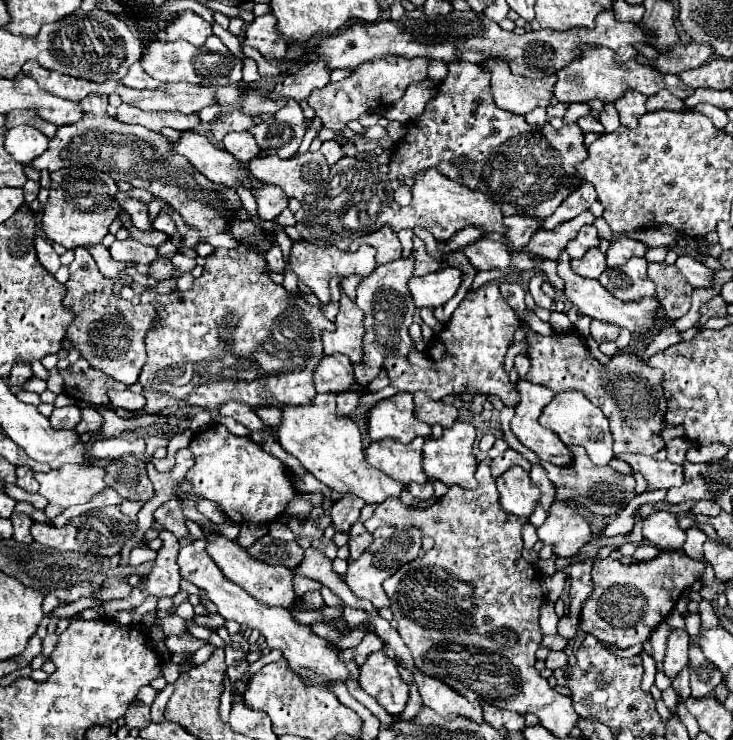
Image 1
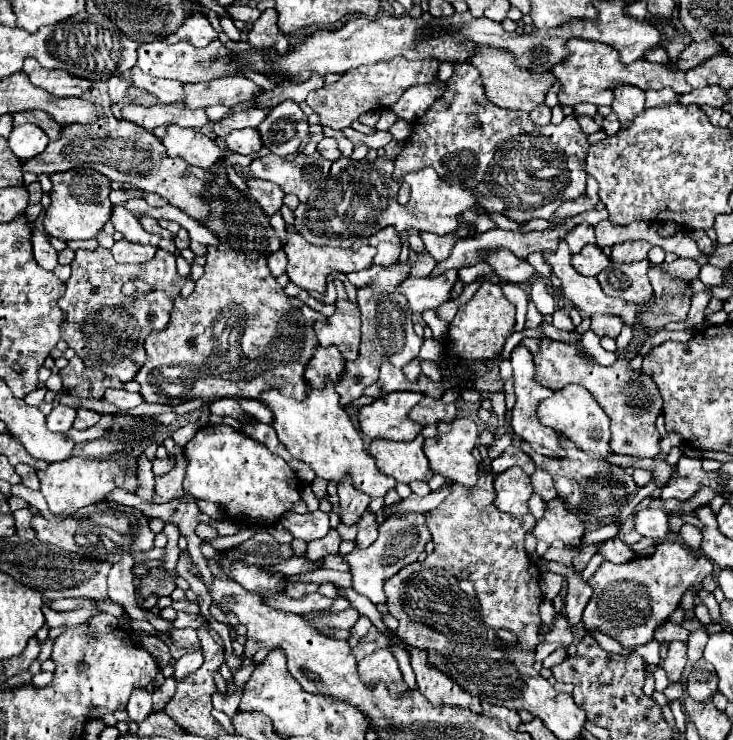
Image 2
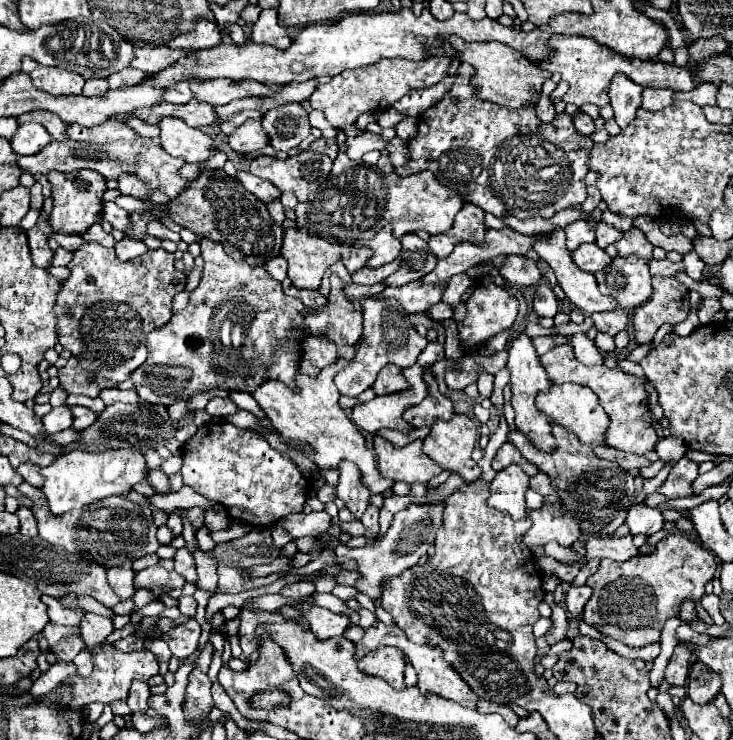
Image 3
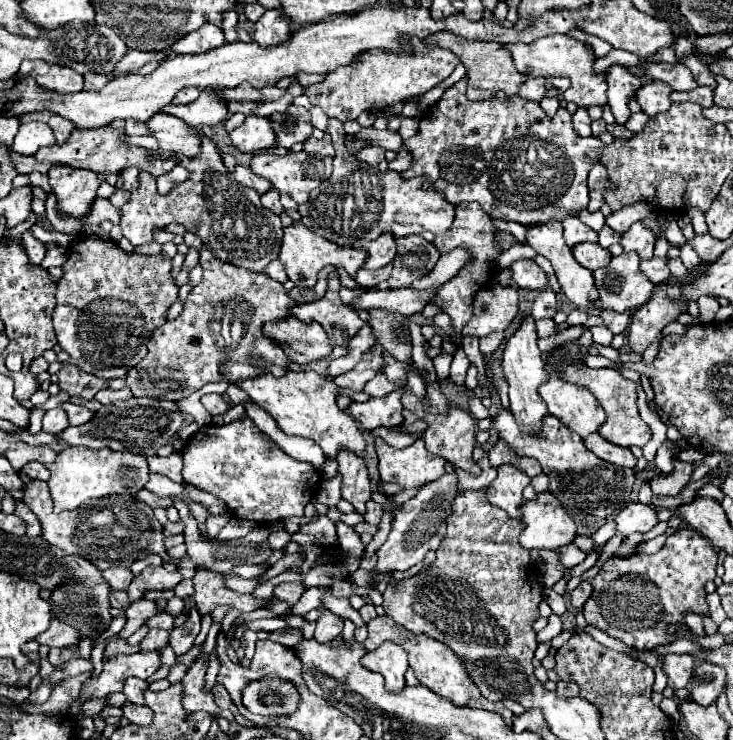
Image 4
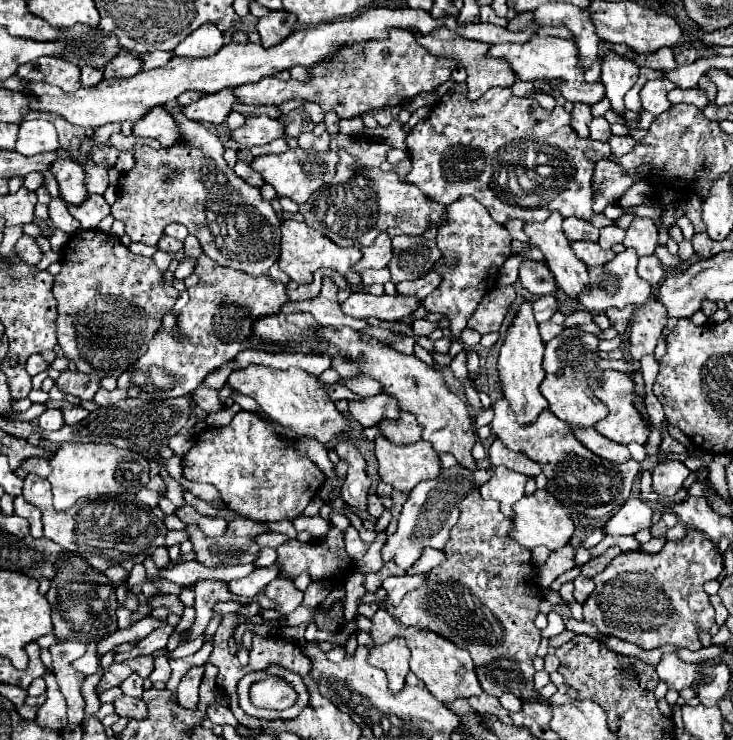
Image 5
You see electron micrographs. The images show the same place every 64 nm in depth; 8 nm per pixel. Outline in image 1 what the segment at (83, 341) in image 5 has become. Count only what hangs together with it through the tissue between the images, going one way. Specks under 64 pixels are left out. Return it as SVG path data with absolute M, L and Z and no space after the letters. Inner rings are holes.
M84 248L76 250L76 258L70 264L70 280L66 282L66 298L62 306L74 312L74 322L66 330L66 338L72 346L98 370L130 386L138 380L138 374L146 362L144 336L158 322L158 310L152 304L132 304L118 298L114 292L120 278L102 276L96 260ZM158 256L150 266L148 266L148 276L158 280L158 282L166 282L166 280L172 280L174 278L174 264L170 258L166 256Z

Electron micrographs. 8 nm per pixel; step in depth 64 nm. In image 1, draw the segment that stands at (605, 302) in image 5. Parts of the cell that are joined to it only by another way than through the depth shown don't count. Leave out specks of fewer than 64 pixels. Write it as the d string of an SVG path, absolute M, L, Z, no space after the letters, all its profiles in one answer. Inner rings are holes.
M630 258L624 266L606 268L600 274L600 284L610 290L620 300L640 300L646 296L654 296L654 284L646 274L648 260L646 258Z

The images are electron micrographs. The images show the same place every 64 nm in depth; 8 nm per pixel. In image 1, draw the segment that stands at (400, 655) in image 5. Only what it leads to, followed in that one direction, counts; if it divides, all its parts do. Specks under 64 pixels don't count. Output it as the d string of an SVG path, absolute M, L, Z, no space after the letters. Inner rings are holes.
M384 650L374 652L360 666L360 688L374 696L388 714L398 716L408 700L408 684L400 678L398 664Z

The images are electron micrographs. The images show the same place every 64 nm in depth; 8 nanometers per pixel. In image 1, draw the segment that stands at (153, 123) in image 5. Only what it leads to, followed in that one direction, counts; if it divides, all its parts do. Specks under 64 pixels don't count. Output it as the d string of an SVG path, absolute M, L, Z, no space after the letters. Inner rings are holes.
M180 132L180 138L170 144L174 154L186 156L188 162L212 182L234 188L236 182L246 182L252 178L250 172L240 166L232 154L226 154L226 150L216 148L200 132Z

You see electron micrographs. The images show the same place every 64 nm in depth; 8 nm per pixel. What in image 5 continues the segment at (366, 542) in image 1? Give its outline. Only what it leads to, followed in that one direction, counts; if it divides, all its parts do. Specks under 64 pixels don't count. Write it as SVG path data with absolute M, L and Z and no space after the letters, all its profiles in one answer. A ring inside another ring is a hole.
M370 494L370 498L368 498L368 514L372 518L380 518L382 512L384 512L384 506L382 506L380 496L378 494Z

